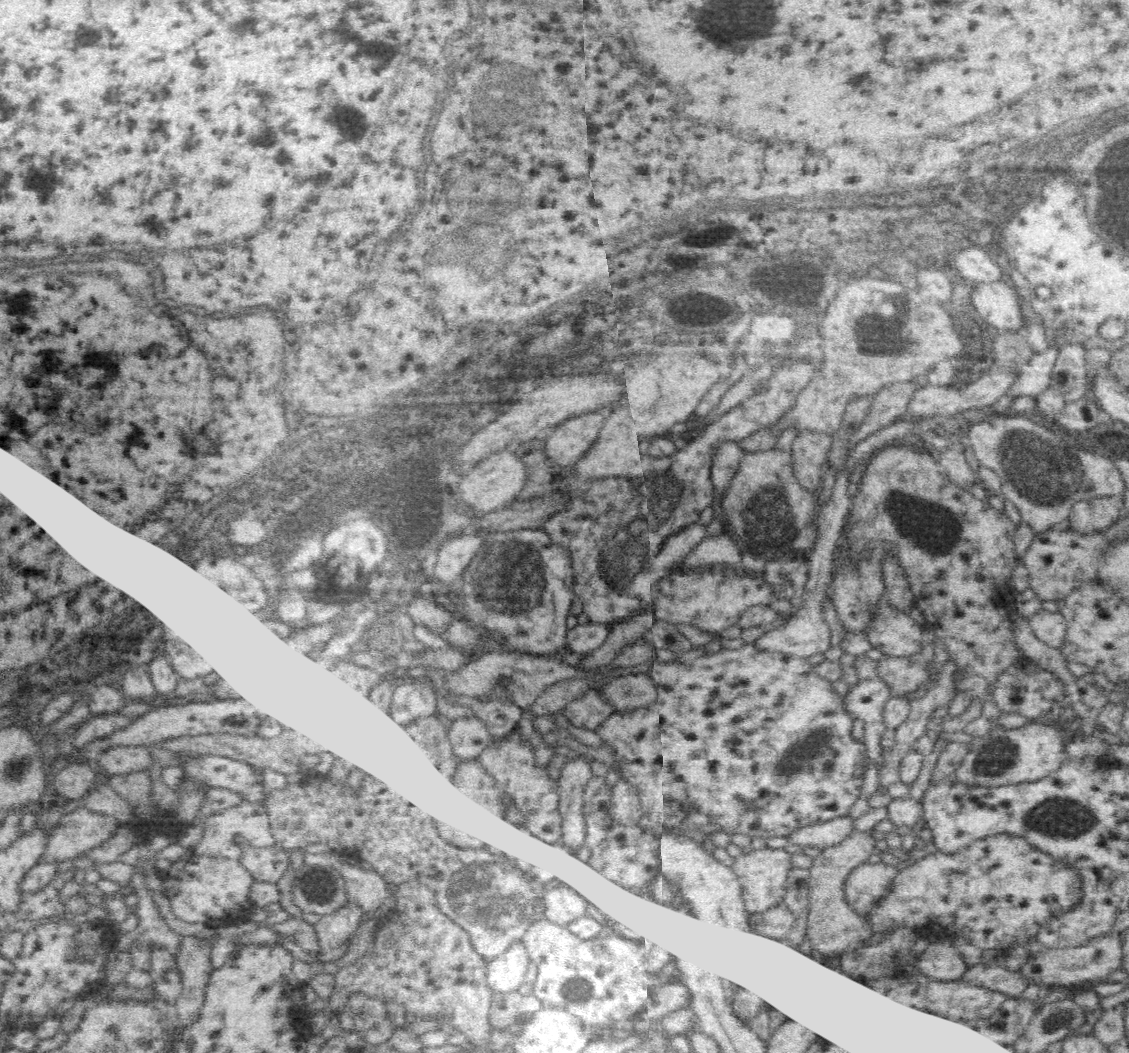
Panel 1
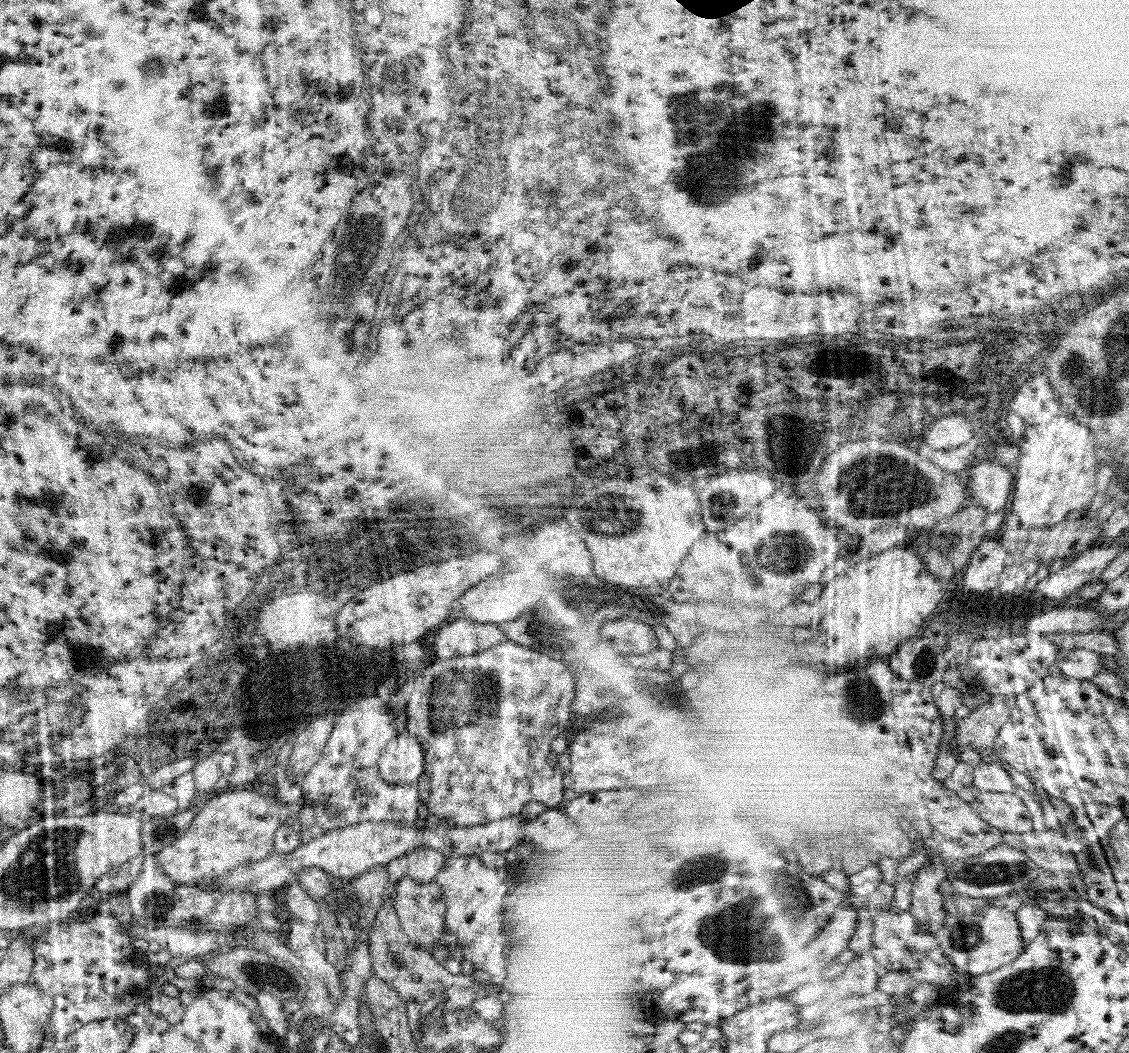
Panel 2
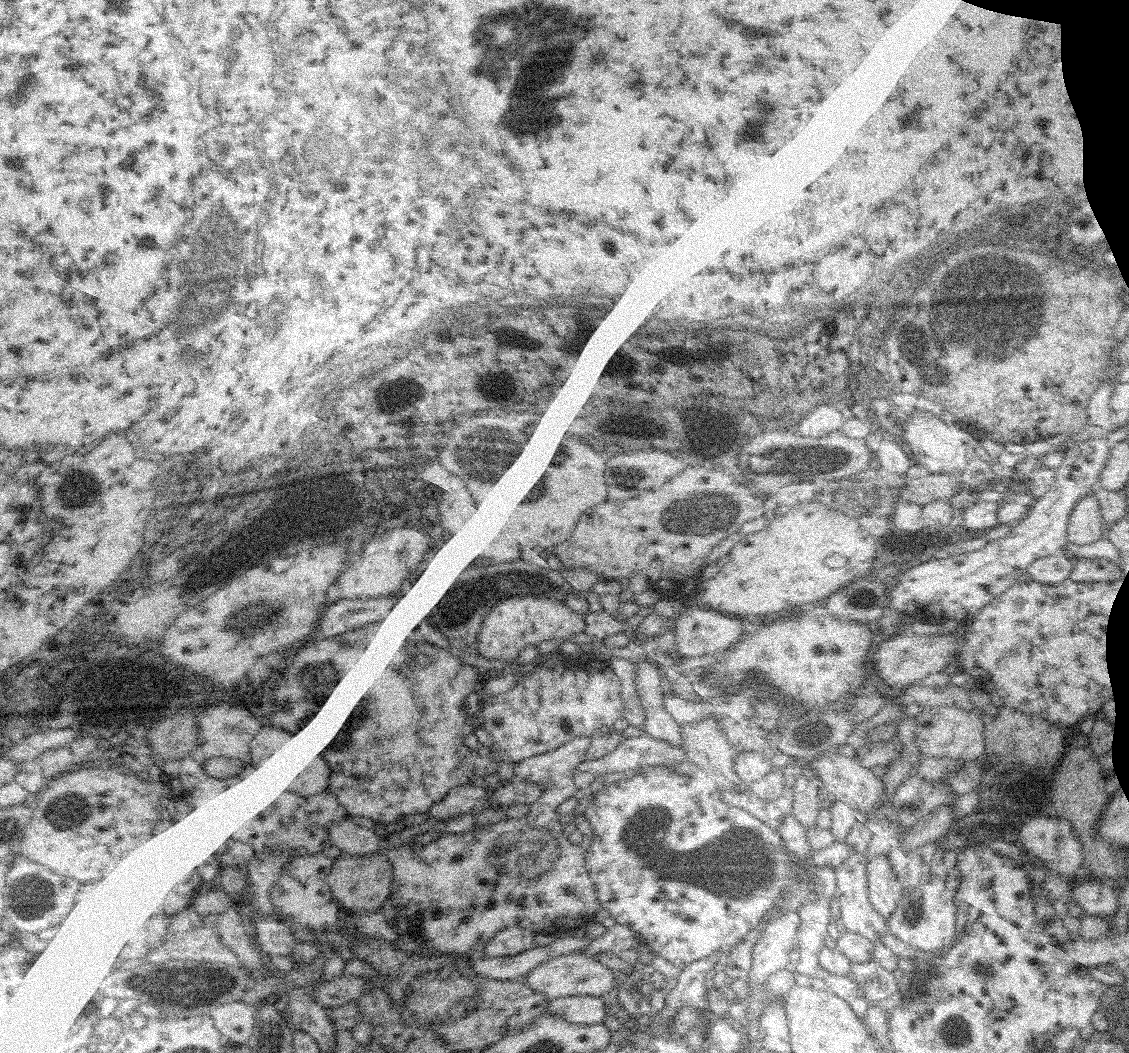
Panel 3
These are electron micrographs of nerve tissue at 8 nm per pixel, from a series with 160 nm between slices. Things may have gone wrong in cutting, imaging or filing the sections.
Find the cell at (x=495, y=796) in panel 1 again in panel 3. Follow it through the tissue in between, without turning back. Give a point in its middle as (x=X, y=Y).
(x=364, y=887)

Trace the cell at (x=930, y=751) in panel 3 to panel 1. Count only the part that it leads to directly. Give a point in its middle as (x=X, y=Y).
(x=1049, y=627)

